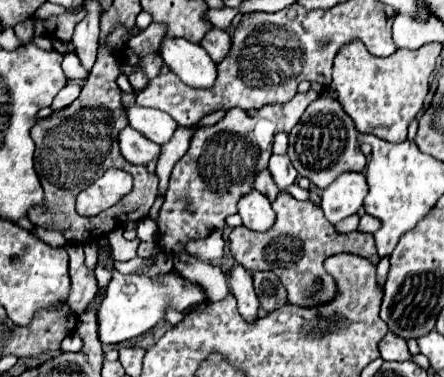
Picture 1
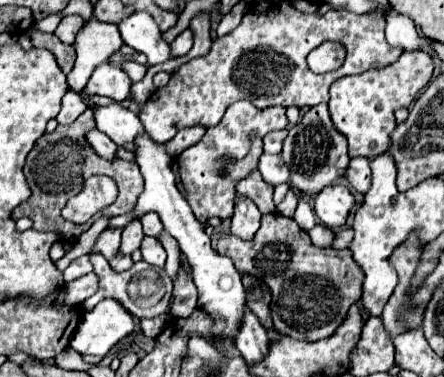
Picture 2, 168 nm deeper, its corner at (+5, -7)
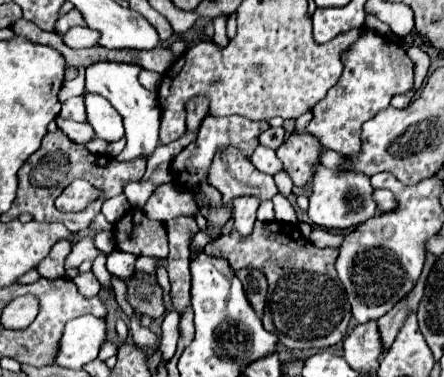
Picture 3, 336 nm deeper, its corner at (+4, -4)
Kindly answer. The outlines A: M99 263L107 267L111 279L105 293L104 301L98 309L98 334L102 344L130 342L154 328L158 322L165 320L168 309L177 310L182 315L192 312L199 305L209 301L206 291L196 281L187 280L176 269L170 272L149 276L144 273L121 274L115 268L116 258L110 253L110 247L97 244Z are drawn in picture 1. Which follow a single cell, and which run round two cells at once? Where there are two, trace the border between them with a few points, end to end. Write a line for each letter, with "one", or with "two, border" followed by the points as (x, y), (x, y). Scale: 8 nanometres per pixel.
A: one

